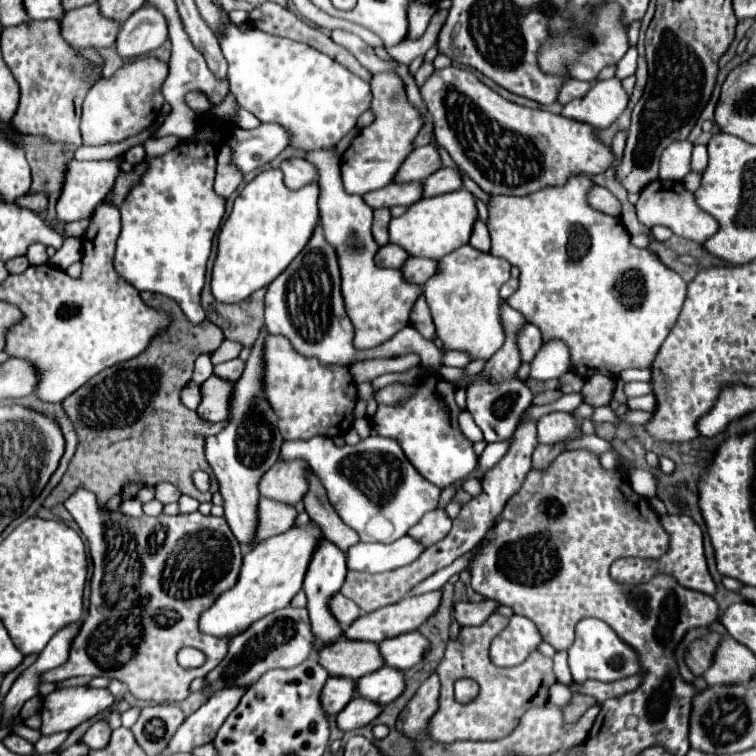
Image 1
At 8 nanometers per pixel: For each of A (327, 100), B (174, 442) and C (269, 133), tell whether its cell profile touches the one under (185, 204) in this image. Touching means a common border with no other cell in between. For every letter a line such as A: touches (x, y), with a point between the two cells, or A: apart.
A: touches (250, 112)
B: touches (177, 304)
C: touches (240, 129)

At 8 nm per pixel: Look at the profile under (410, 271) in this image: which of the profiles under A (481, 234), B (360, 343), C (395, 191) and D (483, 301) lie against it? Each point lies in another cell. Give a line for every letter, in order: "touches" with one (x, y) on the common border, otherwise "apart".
A: apart
B: touches (409, 280)
C: apart
D: touches (433, 275)

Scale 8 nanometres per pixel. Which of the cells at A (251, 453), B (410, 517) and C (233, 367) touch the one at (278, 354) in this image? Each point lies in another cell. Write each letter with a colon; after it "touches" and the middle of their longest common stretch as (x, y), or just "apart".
A: touches (265, 395)
B: touches (310, 438)
C: apart

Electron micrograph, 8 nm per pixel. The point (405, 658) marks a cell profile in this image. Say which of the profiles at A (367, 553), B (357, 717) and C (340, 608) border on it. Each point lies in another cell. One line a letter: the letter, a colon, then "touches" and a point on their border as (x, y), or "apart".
A: apart
B: apart
C: apart

